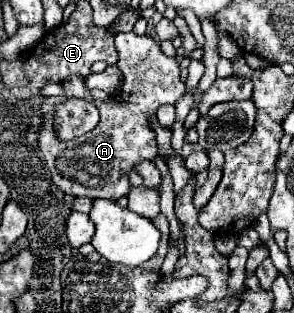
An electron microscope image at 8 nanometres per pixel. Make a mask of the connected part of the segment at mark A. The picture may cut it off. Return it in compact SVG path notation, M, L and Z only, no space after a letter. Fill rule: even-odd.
M118 32L115 37L118 52L117 66L124 82L122 92L110 96L108 100L92 100L100 110L98 126L74 140L60 142L52 128L50 114L44 114L38 146L44 154L46 166L52 174L52 182L72 196L86 198L108 198L118 200L130 190L128 170L144 158L154 158L158 154L154 130L148 126L148 118L156 114L162 104L176 104L184 94L184 84L180 82L180 64L176 58L168 58L160 42L150 36L138 36L136 32Z

